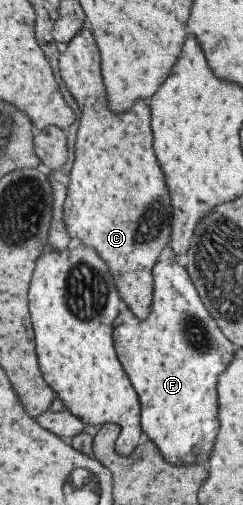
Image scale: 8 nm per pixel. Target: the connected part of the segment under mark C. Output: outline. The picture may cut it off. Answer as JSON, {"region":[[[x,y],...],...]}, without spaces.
{"region":[[[81,29],[58,56],[58,72],[81,111],[74,159],[63,202],[69,235],[91,245],[105,261],[119,297],[143,321],[151,309],[152,267],[169,241],[169,193],[151,149],[149,109],[143,99],[127,113],[111,113],[99,75],[99,53],[89,30]]]}

